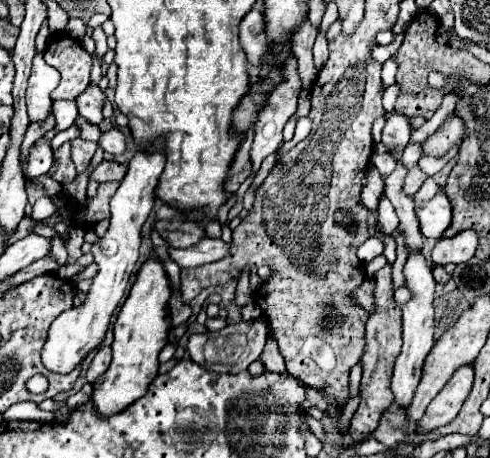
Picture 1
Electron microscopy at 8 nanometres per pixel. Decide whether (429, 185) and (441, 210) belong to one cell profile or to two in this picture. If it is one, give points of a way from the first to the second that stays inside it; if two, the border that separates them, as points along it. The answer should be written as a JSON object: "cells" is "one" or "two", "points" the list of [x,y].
{"cells":"two","points":[[415,203],[429,200],[430,198],[433,198],[438,192],[443,191]]}

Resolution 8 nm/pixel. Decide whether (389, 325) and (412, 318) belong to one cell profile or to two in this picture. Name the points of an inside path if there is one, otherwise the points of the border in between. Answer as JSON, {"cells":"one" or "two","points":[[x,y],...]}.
{"cells":"two","points":[[394,402],[390,382],[392,381],[395,361],[402,347],[402,309],[400,307]]}

